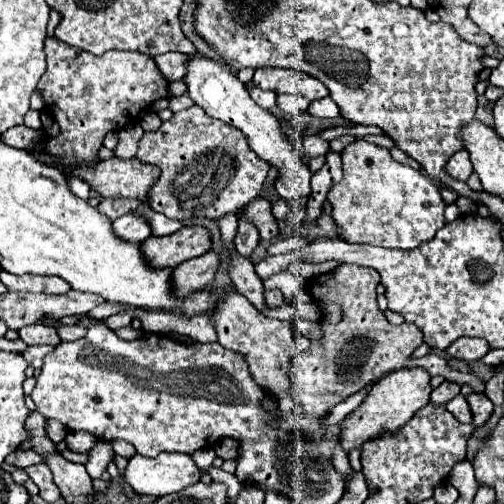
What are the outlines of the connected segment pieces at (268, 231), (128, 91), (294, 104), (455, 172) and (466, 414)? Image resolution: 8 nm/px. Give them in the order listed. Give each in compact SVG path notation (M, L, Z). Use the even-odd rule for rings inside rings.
M254 198L246 208L244 208L244 218L248 222L252 222L258 232L260 232L260 238L266 242L270 238L274 238L278 234L278 224L272 216L272 210L270 210L270 202L264 200L264 198Z
M48 36L44 42L44 52L48 60L48 68L44 76L38 82L38 92L46 104L46 112L52 114L52 118L60 126L60 134L56 138L50 138L46 150L56 156L64 158L66 164L76 164L76 162L96 162L98 148L102 146L102 140L108 132L122 130L130 124L136 124L140 120L140 114L150 108L158 98L168 98L166 88L168 80L160 74L156 62L152 56L146 56L142 52L106 52L102 56L90 56L88 52L82 52L74 46L64 44L56 36Z
M278 94L276 102L278 102L278 108L280 108L282 112L288 112L288 114L306 112L306 110L308 110L308 104L310 104L308 98L296 96L296 94Z
M458 150L458 154L454 154L448 164L446 164L446 172L458 180L468 180L468 176L472 174L472 162L466 150Z
M460 394L456 398L452 398L448 404L446 404L446 410L450 414L454 414L454 418L462 424L472 424L472 412L470 412L470 406L466 402L466 398Z

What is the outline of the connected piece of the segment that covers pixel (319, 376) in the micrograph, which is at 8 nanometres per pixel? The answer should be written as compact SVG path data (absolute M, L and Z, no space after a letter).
M340 264L334 270L312 278L312 284L306 284L308 294L318 304L338 304L342 306L340 322L330 322L324 316L320 318L322 338L310 340L310 348L294 358L292 364L292 390L294 400L302 406L302 414L280 414L278 428L286 432L298 432L312 444L320 444L326 432L328 412L356 394L362 388L368 388L382 376L396 372L400 368L424 368L430 376L442 376L456 384L470 384L472 390L484 392L484 384L474 374L454 372L446 360L434 352L428 352L424 358L412 358L414 350L424 342L422 332L414 324L394 326L386 320L382 311L387 310L387 298L384 294L377 296L376 286L380 276L374 268L360 268L356 264Z

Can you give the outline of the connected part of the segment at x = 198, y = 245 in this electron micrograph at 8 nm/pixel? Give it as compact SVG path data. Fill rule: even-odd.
M202 226L180 228L170 236L150 236L142 242L142 256L152 268L176 268L210 250L210 234Z

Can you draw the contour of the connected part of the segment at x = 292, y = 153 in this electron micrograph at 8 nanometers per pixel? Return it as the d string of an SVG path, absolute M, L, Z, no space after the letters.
M192 54L186 60L186 74L184 74L184 84L188 88L188 96L212 118L224 120L236 128L240 128L252 150L262 156L268 164L278 166L278 180L276 180L276 188L278 194L286 200L300 200L310 196L310 178L312 172L302 164L298 150L288 142L288 138L282 134L278 120L272 116L272 112L260 108L248 94L248 88L228 70L224 68L220 62L214 62L208 56L200 56L200 54Z

